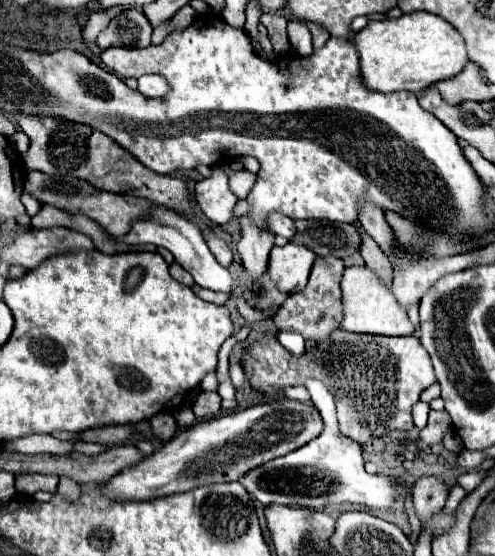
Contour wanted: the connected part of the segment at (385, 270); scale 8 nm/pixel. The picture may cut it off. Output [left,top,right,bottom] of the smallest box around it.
[353,222,391,280]

